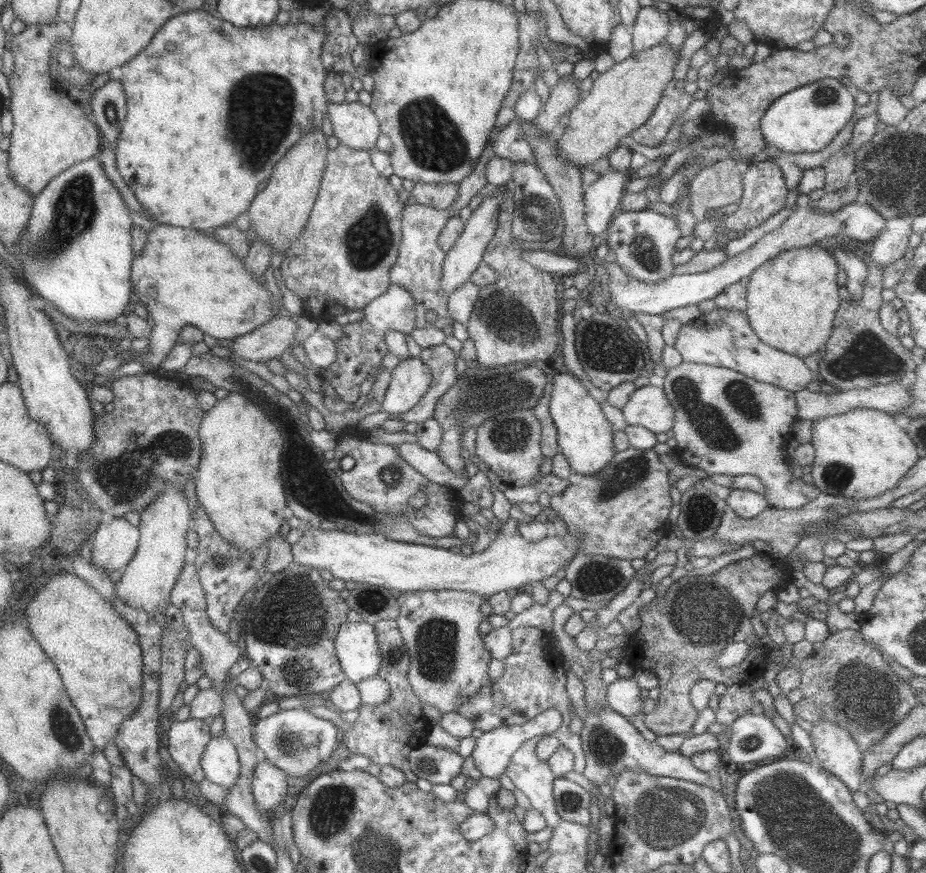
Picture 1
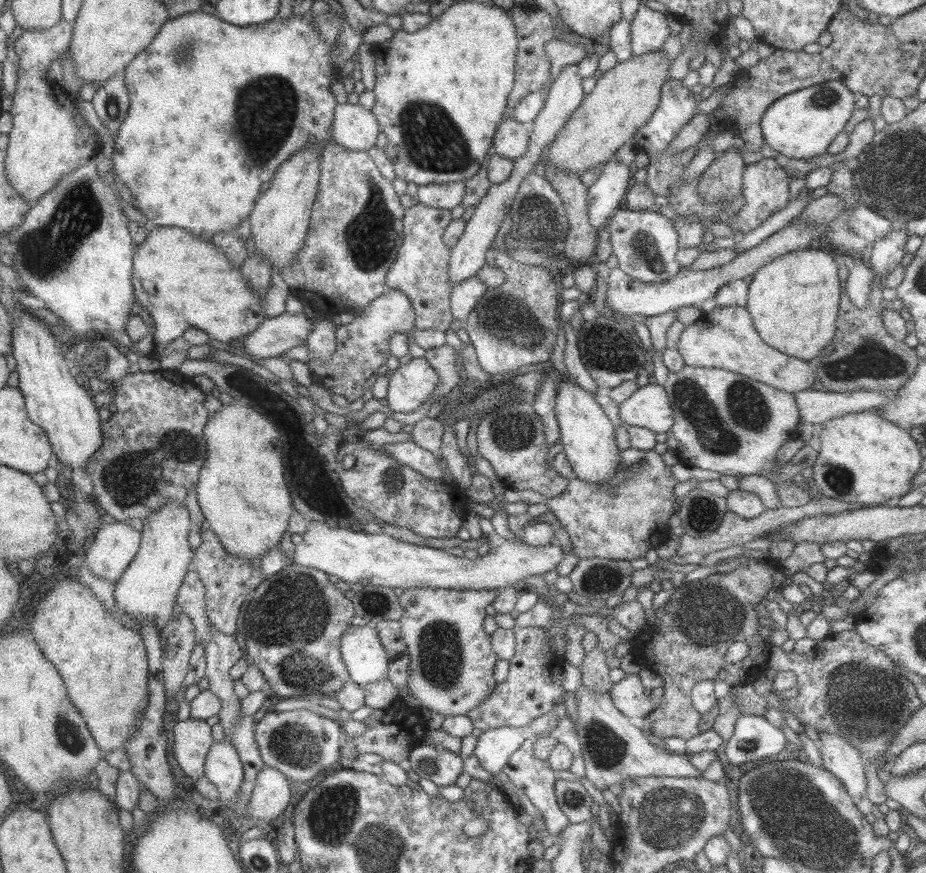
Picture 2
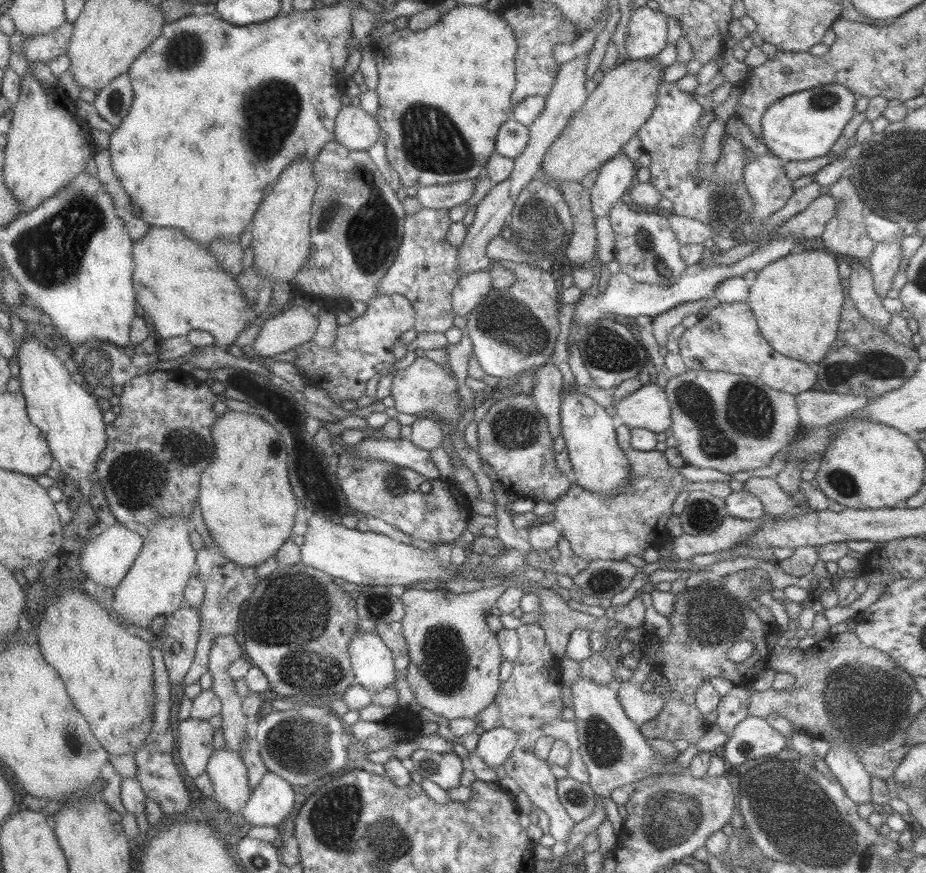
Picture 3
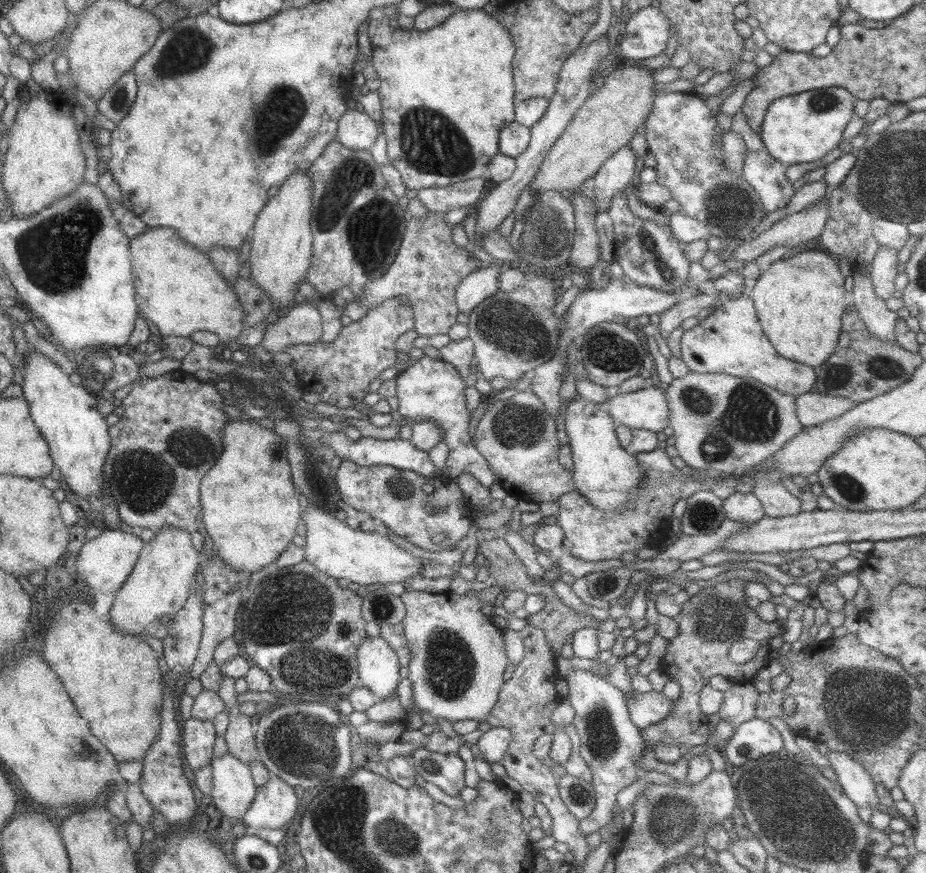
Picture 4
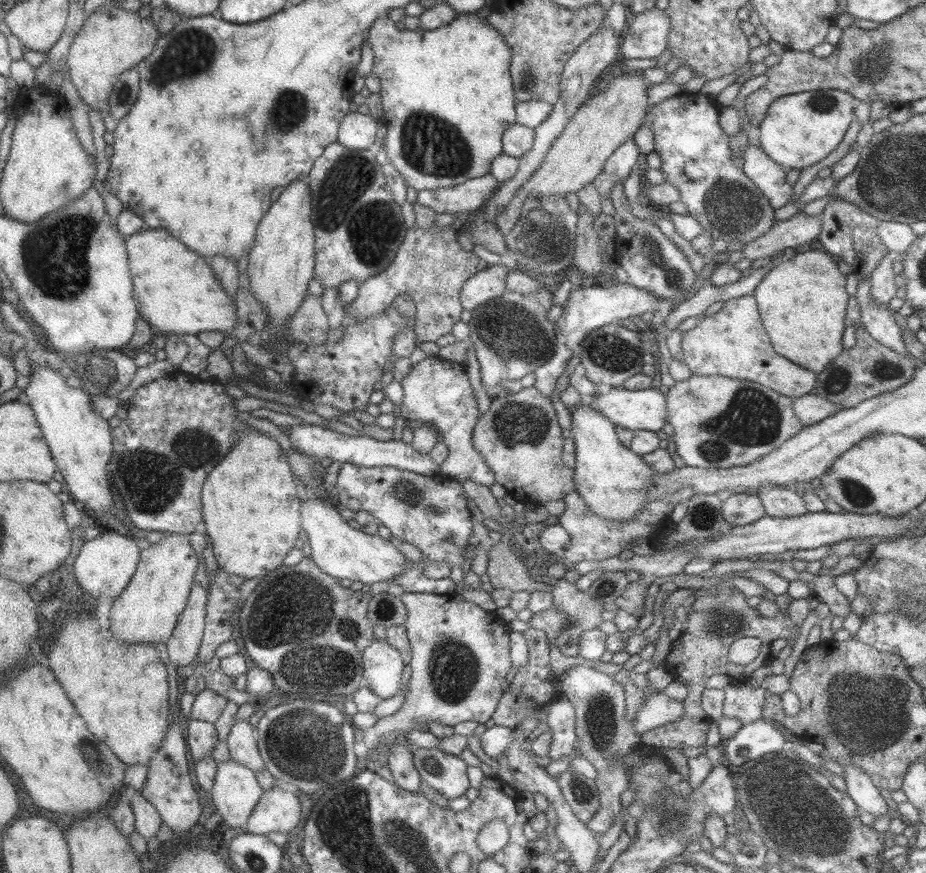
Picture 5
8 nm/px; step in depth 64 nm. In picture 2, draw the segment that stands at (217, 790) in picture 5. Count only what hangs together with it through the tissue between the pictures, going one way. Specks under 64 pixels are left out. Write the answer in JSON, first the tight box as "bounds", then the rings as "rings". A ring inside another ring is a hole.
{"bounds":[204,739,244,803],"rings":[[[225,739],[213,741],[206,755],[204,774],[218,789],[221,802],[226,803],[239,796],[244,780],[244,769],[231,742]]]}

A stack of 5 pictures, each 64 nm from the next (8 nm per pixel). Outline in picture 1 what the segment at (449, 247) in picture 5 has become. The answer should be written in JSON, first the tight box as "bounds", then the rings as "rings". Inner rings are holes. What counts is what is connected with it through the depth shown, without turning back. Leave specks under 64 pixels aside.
{"bounds":[390,203,454,330],"rings":[[[418,203],[405,205],[401,220],[401,240],[395,263],[390,269],[391,284],[407,290],[415,302],[415,326],[424,328],[428,325],[442,330],[454,320],[448,312],[449,294],[443,291],[441,280],[443,260],[446,253],[438,245],[438,237],[446,222],[452,216],[448,209],[438,210]],[[426,312],[434,312],[434,321],[429,324]]]}

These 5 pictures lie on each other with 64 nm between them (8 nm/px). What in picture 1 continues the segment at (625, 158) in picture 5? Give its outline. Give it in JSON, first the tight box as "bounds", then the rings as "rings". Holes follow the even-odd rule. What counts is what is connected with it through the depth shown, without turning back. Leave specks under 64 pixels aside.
{"bounds":[585,167,631,239],"rings":[[[608,167],[592,185],[585,188],[585,221],[587,232],[597,239],[604,236],[616,215],[631,172]]]}

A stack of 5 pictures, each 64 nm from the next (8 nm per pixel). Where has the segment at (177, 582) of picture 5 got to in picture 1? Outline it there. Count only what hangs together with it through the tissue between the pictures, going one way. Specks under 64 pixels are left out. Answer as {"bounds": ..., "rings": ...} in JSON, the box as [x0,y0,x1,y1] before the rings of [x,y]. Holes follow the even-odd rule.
{"bounds":[115,484,192,627],"rings":[[[165,484],[164,491],[160,493],[160,497],[152,504],[149,504],[140,515],[139,528],[139,545],[132,560],[128,562],[125,572],[115,584],[115,596],[119,598],[126,606],[131,606],[134,610],[145,610],[151,614],[156,622],[165,627],[167,620],[165,619],[165,609],[171,604],[170,593],[184,569],[187,548],[187,532],[192,528],[192,512],[188,506],[188,499],[184,497],[184,492],[176,490],[173,484]]]}

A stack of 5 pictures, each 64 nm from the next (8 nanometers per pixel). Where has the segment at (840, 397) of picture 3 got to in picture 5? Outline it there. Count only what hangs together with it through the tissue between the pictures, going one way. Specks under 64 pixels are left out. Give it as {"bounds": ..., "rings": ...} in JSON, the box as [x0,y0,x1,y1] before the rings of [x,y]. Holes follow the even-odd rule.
{"bounds":[793,392,840,426],"rings":[[[810,392],[793,399],[793,413],[804,426],[812,426],[840,408],[837,404]]]}

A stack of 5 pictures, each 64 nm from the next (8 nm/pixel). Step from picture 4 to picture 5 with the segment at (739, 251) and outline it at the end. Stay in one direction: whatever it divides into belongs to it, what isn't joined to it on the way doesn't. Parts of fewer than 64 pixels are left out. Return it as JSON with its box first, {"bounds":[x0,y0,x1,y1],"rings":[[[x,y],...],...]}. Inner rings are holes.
{"bounds":[741,212,821,260],"rings":[[[799,212],[790,219],[777,221],[766,234],[744,245],[741,251],[744,258],[756,260],[767,256],[775,256],[786,248],[796,248],[816,239],[821,231],[821,215],[807,215]]]}

